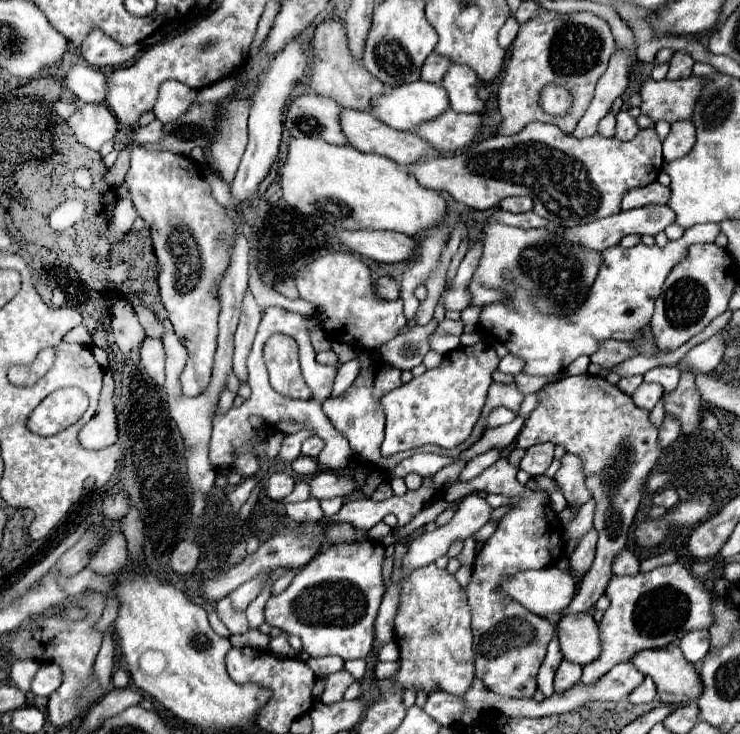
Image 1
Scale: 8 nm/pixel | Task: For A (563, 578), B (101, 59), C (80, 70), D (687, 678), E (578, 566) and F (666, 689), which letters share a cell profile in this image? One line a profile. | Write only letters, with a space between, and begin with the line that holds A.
A
B
C
D F
E

